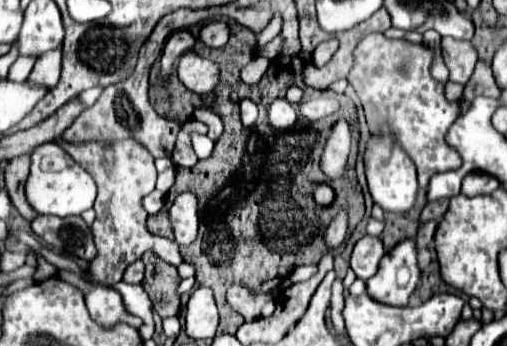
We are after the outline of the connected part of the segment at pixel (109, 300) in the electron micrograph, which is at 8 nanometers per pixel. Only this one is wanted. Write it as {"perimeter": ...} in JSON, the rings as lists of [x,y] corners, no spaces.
{"perimeter":[[[59,270],[58,276],[83,291],[83,297],[85,297],[85,303],[87,303],[87,309],[89,309],[91,317],[97,323],[101,323],[103,327],[111,327],[111,325],[115,325],[119,321],[125,321],[125,323],[129,323],[133,327],[143,325],[143,321],[139,317],[133,317],[133,315],[129,315],[125,311],[121,295],[113,287],[87,283],[87,281],[83,281],[75,273],[68,270]]]}

